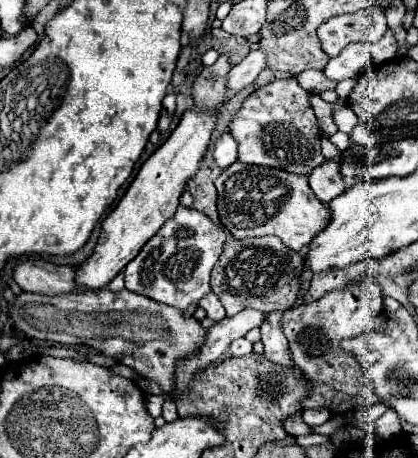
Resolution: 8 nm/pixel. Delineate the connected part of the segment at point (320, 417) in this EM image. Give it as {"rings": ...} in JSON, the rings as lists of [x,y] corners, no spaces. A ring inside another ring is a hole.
{"rings":[[[307,409],[307,411],[303,411],[301,415],[303,415],[303,421],[305,421],[309,427],[313,427],[313,425],[323,425],[323,423],[331,417],[331,413],[329,413],[327,409]]]}

